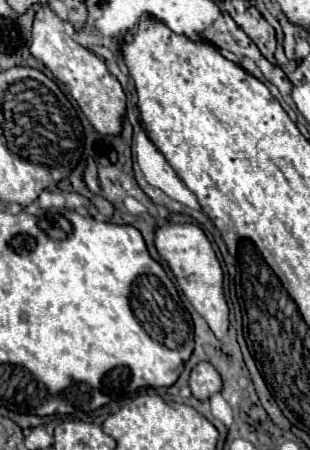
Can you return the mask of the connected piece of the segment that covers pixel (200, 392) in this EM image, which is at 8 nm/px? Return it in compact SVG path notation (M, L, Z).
M199 362L189 376L189 388L195 398L207 400L211 394L219 392L223 386L219 372L209 362Z

